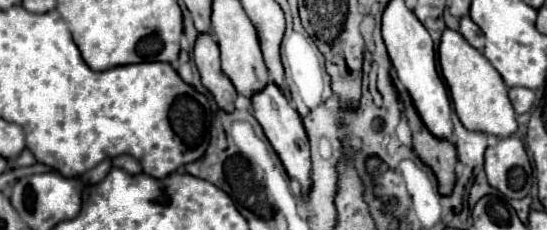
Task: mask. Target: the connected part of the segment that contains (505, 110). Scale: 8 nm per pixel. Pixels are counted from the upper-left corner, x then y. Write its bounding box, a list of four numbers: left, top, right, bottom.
[438,29,518,137]

